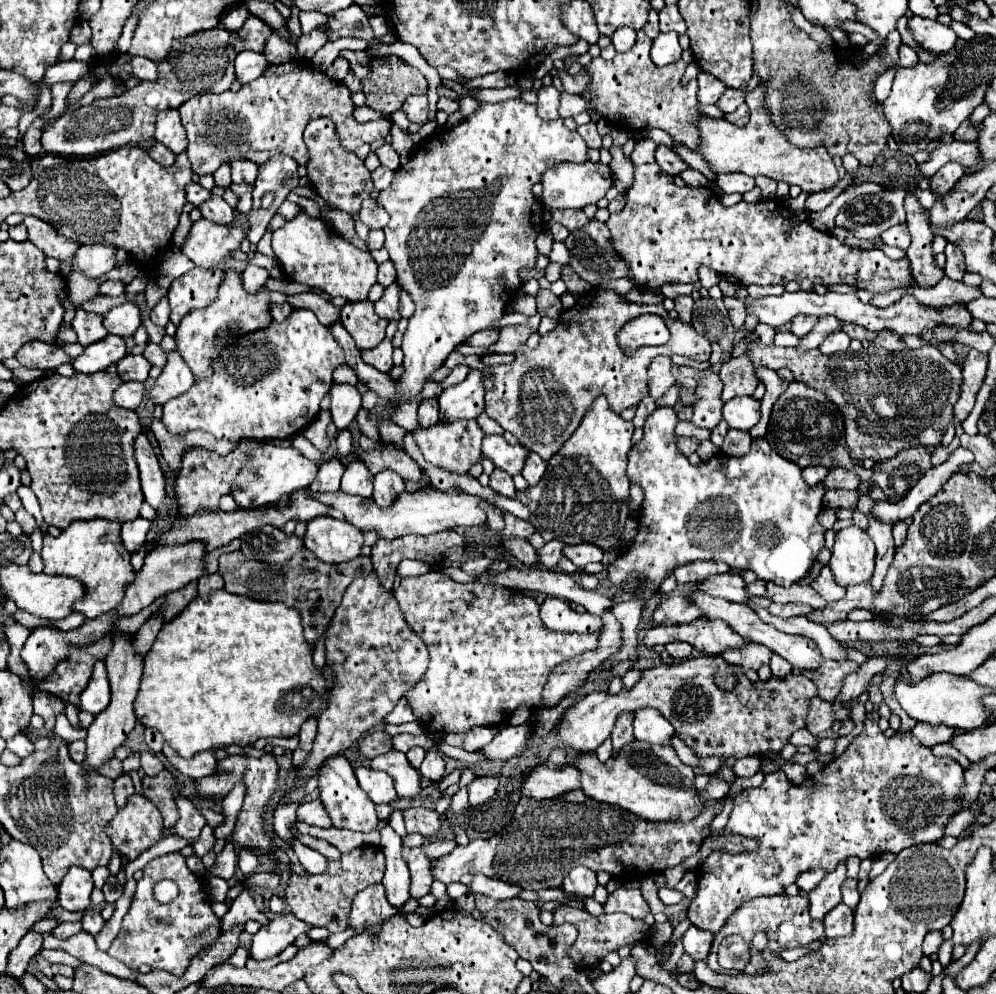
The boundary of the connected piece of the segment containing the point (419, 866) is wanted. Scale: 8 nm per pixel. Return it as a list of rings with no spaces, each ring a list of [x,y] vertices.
[[[404,847],[402,851],[404,855],[404,861],[408,863],[408,869],[410,869],[410,877],[412,877],[412,883],[410,883],[410,895],[414,899],[420,899],[424,897],[430,887],[432,887],[432,875],[430,875],[430,863],[420,863],[420,849],[410,849],[410,847]]]

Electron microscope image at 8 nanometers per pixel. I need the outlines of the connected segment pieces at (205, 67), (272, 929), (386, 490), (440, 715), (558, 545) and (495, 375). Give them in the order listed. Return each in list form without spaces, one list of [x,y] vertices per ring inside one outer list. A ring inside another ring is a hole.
[[[222,23],[220,27],[198,31],[194,35],[188,35],[182,41],[174,41],[174,47],[170,49],[170,55],[158,63],[158,77],[154,81],[140,81],[134,89],[124,91],[120,97],[110,99],[98,99],[92,105],[76,109],[72,115],[60,117],[50,129],[42,133],[42,147],[46,153],[60,155],[60,157],[88,157],[88,155],[100,155],[106,151],[114,151],[118,147],[134,147],[150,141],[154,137],[154,119],[160,111],[180,107],[186,99],[192,99],[194,95],[204,93],[224,93],[236,79],[234,75],[234,57],[238,55],[234,49],[234,41],[238,41],[238,33],[226,29]]]
[[[282,913],[270,919],[268,925],[262,925],[262,929],[254,935],[252,941],[252,957],[254,959],[268,959],[280,955],[288,945],[294,943],[298,935],[304,935],[310,931],[312,925],[300,921],[292,913]]]
[[[382,471],[374,475],[374,501],[378,507],[388,507],[394,501],[394,495],[404,491],[404,479],[392,471]]]
[[[430,571],[430,573],[424,573],[424,575],[418,575],[418,577],[404,577],[402,583],[398,585],[398,589],[394,589],[394,597],[396,597],[396,601],[398,601],[398,605],[400,605],[402,613],[404,613],[404,617],[406,617],[406,621],[408,621],[408,625],[426,641],[428,651],[430,651],[430,667],[428,667],[426,675],[422,677],[422,681],[420,681],[418,685],[414,685],[414,687],[406,693],[408,705],[412,707],[412,711],[414,711],[418,723],[422,725],[422,729],[424,729],[424,723],[426,723],[430,731],[434,729],[434,731],[440,731],[440,733],[468,733],[468,731],[470,731],[472,727],[476,727],[476,725],[496,727],[496,725],[500,725],[500,723],[506,723],[506,721],[510,719],[512,711],[514,711],[518,705],[522,705],[522,703],[526,703],[526,705],[532,707],[532,709],[538,707],[538,703],[542,701],[542,689],[544,689],[544,685],[546,685],[546,681],[548,681],[550,671],[552,671],[560,661],[570,659],[570,657],[576,657],[576,655],[580,655],[580,653],[584,653],[584,651],[594,649],[596,643],[598,643],[598,637],[600,637],[600,633],[586,633],[586,635],[582,635],[582,633],[558,633],[558,631],[550,631],[550,629],[542,623],[542,619],[540,619],[540,615],[538,615],[538,603],[536,603],[532,597],[528,597],[528,595],[524,595],[524,593],[518,593],[518,591],[514,591],[514,589],[508,589],[508,587],[486,587],[486,585],[482,585],[482,583],[460,585],[460,583],[454,583],[454,581],[452,581],[450,577],[446,577],[446,575],[442,575],[442,573],[432,573],[432,571]]]
[[[558,539],[548,541],[542,549],[538,549],[538,563],[544,565],[546,569],[554,569],[558,565],[558,559],[562,557],[562,547],[564,543]]]
[[[594,287],[572,309],[560,315],[558,327],[544,335],[536,349],[522,345],[512,365],[494,365],[484,371],[486,413],[516,435],[522,447],[548,461],[562,449],[572,431],[578,429],[582,415],[586,415],[596,397],[604,395],[610,409],[618,415],[628,407],[638,407],[648,395],[648,365],[658,355],[682,355],[694,361],[708,361],[710,341],[696,333],[692,325],[670,319],[664,305],[636,305],[612,289]],[[640,313],[660,315],[670,329],[670,341],[660,347],[640,347],[628,357],[616,345],[616,333]]]

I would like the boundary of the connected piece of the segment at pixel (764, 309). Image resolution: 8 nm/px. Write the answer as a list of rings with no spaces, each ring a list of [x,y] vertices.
[[[784,291],[784,295],[780,297],[748,297],[746,299],[746,309],[750,315],[756,315],[760,319],[760,323],[768,323],[772,327],[780,327],[786,325],[792,317],[796,315],[814,315],[814,317],[824,317],[824,315],[834,315],[842,321],[852,321],[858,323],[862,327],[866,327],[868,331],[894,331],[898,335],[902,333],[910,333],[910,335],[918,335],[924,329],[934,329],[936,325],[948,325],[948,327],[956,327],[956,329],[964,329],[972,323],[972,315],[970,311],[962,305],[950,305],[950,307],[922,307],[922,303],[918,303],[912,295],[902,297],[898,303],[892,303],[886,309],[876,309],[872,305],[866,305],[862,301],[858,301],[858,297],[854,293],[850,295],[842,295],[842,293],[826,293],[826,295],[816,295],[812,291],[796,291],[796,293],[788,293]]]

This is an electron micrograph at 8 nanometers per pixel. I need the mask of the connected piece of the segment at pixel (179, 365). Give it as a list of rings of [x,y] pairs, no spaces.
[[[178,351],[168,353],[168,363],[162,369],[162,375],[156,379],[154,387],[148,391],[148,397],[154,405],[164,405],[170,399],[184,395],[194,385],[194,377],[186,367],[182,355]]]

